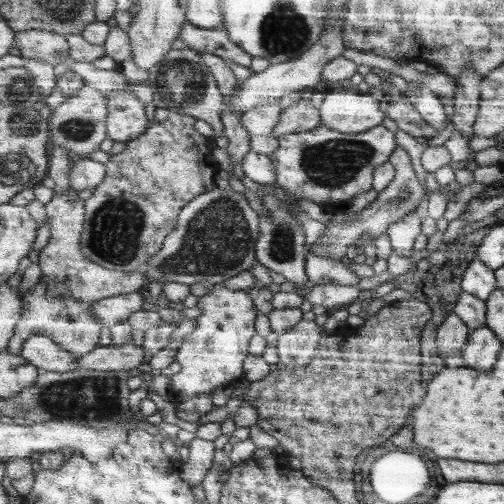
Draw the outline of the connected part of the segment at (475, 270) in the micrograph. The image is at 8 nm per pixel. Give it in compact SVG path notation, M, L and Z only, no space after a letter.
M476 258L461 280L461 290L468 292L482 300L488 297L498 288L498 281L495 279L495 272L487 268L478 258Z

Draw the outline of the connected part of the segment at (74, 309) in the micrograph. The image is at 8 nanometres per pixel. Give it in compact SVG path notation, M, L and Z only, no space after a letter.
M72 188L68 193L62 195L56 194L54 200L46 205L46 211L49 215L51 239L48 245L40 251L40 265L43 276L34 288L27 290L24 294L23 318L19 322L17 334L13 337L11 347L8 350L16 354L22 354L25 343L30 338L43 333L50 335L65 350L83 357L100 347L100 336L102 336L104 322L95 314L93 308L95 308L96 303L110 297L139 292L142 287L148 286L148 283L152 282L152 280L147 278L145 266L133 272L114 271L105 268L103 265L96 264L95 261L89 260L83 254L83 233L87 223L87 202L78 196L76 188Z

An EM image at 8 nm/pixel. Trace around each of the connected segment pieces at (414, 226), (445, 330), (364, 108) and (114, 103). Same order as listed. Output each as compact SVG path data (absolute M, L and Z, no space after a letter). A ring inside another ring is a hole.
M415 211L403 216L402 221L392 224L387 233L395 254L400 257L410 257L413 254L416 237L422 233L422 223Z
M449 314L438 327L435 339L437 351L442 358L461 352L470 339L466 322L457 314Z
M339 85L325 89L319 112L323 126L343 133L367 134L371 128L382 124L372 120L382 112L373 96L340 89ZM348 118L354 118L354 122L348 122Z
M129 89L114 90L107 98L110 106L109 138L113 141L136 140L151 126L146 106L140 102L136 92Z

